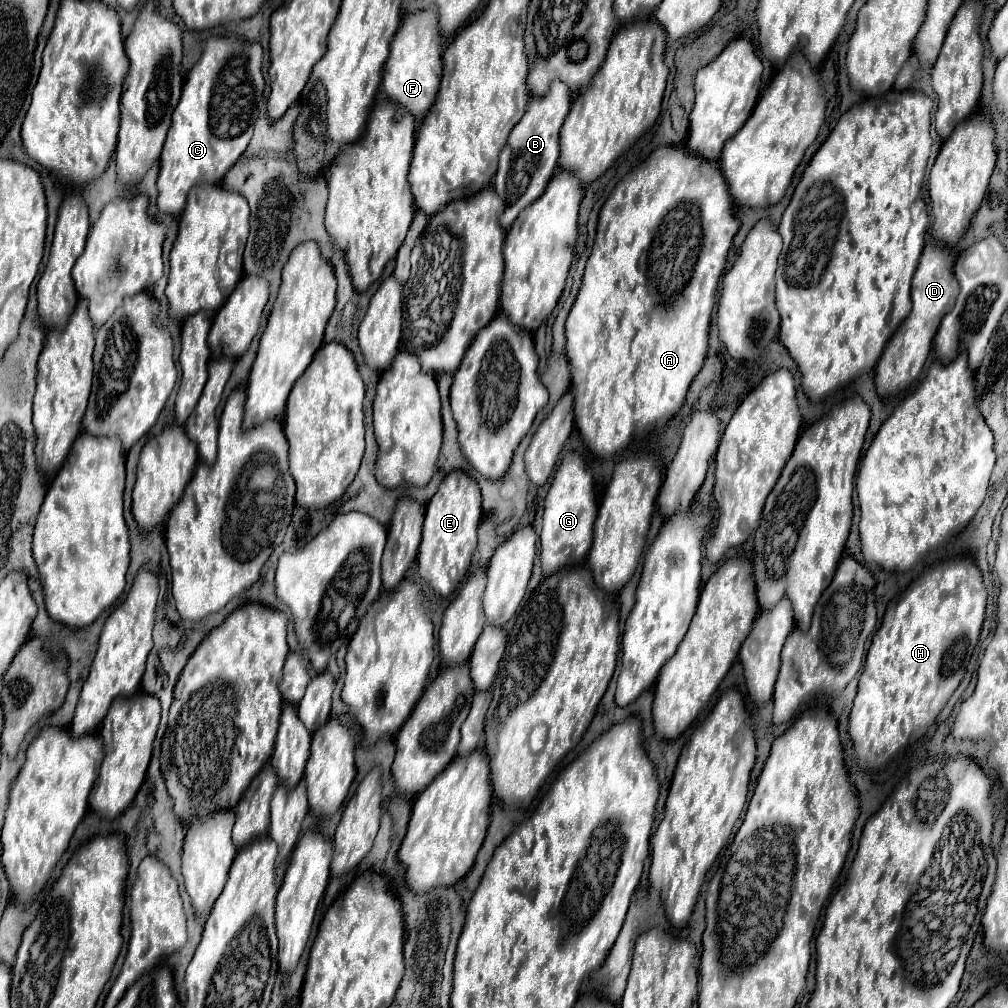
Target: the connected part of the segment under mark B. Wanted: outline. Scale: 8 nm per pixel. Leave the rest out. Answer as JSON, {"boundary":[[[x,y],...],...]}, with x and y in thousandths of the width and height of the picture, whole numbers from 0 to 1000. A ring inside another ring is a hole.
{"boundary":[[[551,79],[541,95],[527,97],[521,115],[507,129],[505,139],[495,157],[495,169],[489,179],[491,190],[501,202],[499,212],[495,216],[501,228],[507,226],[517,208],[521,208],[529,198],[533,198],[539,192],[543,181],[551,173],[555,157],[555,129],[564,113],[564,107],[566,107],[566,91],[559,81]]]}

